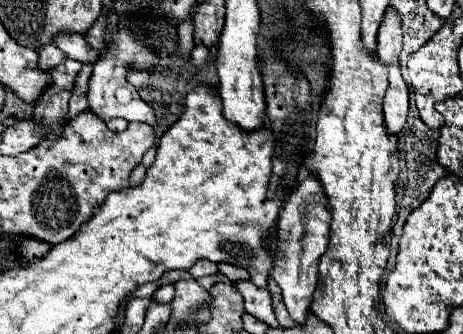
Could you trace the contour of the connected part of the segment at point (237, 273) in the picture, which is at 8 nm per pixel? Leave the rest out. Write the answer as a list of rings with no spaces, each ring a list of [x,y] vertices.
[[[219,264],[219,272],[225,274],[231,282],[237,282],[237,280],[247,280],[249,278],[249,272],[245,268],[239,268],[239,266],[231,266],[231,264]]]

